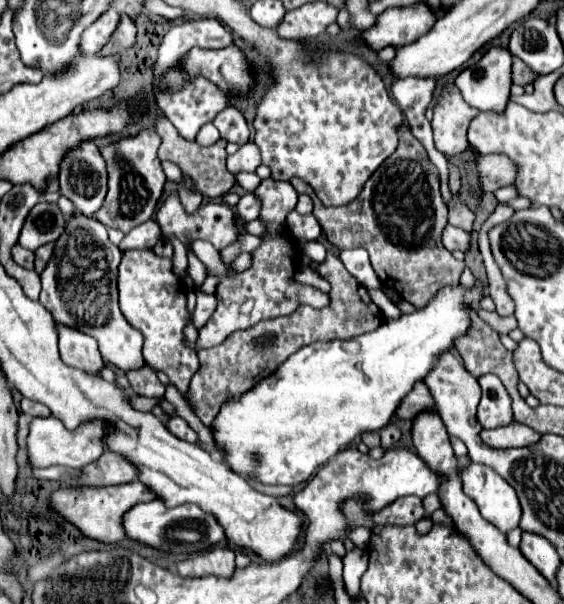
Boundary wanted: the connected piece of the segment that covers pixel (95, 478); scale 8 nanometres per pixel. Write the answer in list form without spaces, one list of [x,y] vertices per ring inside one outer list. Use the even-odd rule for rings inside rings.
[[[105,452],[97,462],[89,464],[83,468],[83,476],[75,480],[67,480],[69,484],[79,484],[79,486],[109,486],[109,484],[123,484],[123,482],[133,482],[139,478],[137,468],[125,460],[125,456],[117,452]]]

